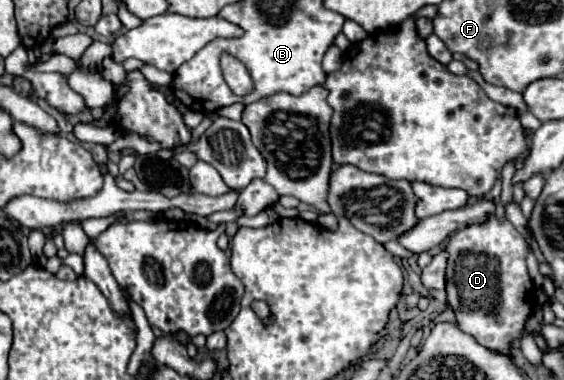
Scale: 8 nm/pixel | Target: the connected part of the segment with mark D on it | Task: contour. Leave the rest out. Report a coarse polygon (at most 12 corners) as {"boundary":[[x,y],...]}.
{"boundary":[[492,218],[452,234],[458,326],[510,352],[534,306],[524,236]]}

